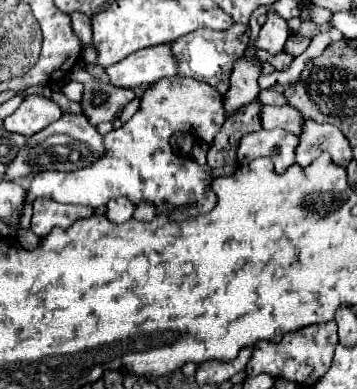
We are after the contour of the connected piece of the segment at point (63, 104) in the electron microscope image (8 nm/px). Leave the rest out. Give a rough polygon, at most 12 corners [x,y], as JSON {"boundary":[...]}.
{"boundary":[[52,92],[52,100],[62,112],[80,112],[80,104],[68,100],[62,92]]}

